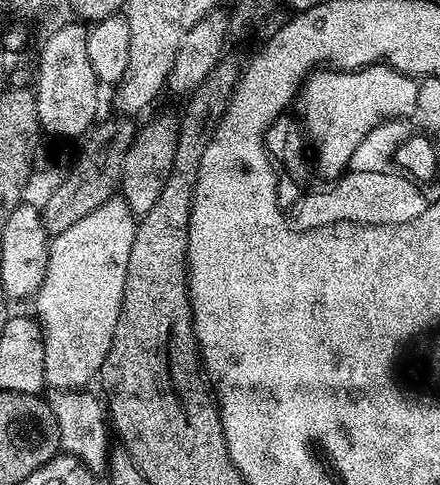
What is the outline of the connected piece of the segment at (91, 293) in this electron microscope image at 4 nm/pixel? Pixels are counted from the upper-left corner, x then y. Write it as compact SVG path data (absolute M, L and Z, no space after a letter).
M112 196L90 215L76 221L67 231L51 238L43 284L35 295L35 318L41 325L45 341L45 381L53 390L79 390L88 387L88 382L100 375L101 365L103 360L107 360L107 352L115 336L115 324L119 320L127 276L127 256L131 256L137 223L138 219L125 199Z

